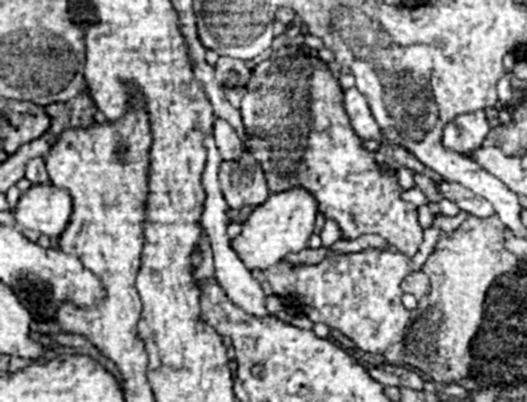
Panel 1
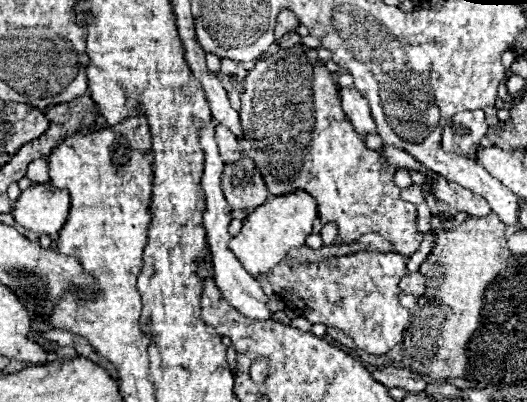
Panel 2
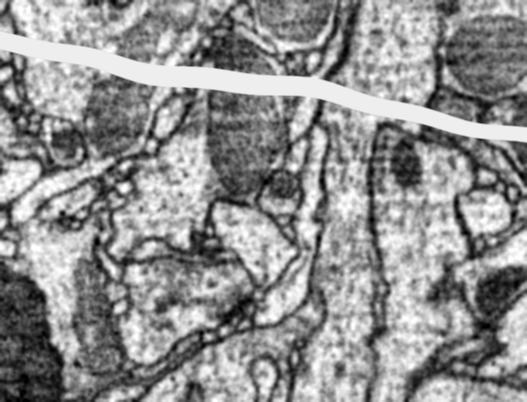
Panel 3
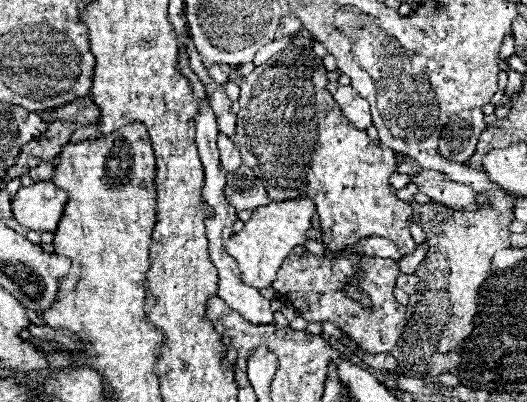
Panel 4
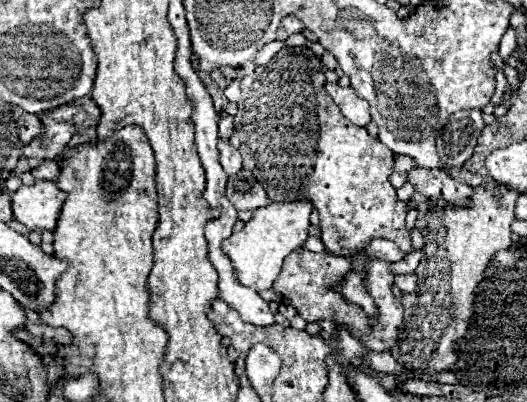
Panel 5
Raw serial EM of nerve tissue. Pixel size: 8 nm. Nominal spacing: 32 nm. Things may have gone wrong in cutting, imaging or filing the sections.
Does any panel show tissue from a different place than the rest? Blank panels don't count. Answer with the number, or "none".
none

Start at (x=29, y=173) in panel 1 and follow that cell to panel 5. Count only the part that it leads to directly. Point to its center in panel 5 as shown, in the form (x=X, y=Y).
(x=50, y=170)

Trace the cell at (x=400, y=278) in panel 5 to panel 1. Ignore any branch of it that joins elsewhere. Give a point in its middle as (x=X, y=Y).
(x=418, y=285)

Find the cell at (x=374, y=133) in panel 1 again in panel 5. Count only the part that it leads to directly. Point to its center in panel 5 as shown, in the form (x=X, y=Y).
(x=356, y=110)

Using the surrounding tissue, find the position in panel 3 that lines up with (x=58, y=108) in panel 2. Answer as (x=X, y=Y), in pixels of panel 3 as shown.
(x=470, y=101)

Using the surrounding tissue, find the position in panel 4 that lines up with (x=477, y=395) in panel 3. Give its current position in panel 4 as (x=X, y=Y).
(x=46, y=383)

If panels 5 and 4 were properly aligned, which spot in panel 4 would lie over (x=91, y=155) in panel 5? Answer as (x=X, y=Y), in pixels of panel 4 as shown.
(x=91, y=155)

